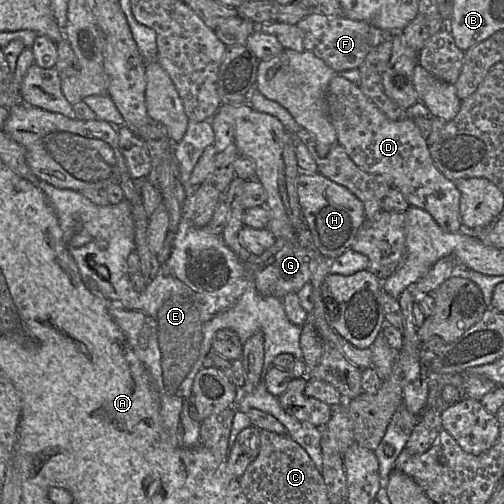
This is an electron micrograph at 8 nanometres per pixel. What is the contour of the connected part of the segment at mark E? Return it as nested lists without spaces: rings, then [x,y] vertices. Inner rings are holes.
[[[42,180],[34,184],[42,190],[52,205],[66,242],[79,231],[86,231],[91,236],[87,244],[79,248],[69,247],[70,253],[76,262],[83,283],[94,295],[103,300],[110,316],[125,335],[134,354],[146,367],[159,394],[160,415],[172,444],[184,448],[200,444],[201,423],[190,416],[193,380],[202,368],[213,366],[213,361],[207,354],[212,350],[214,334],[220,329],[230,329],[238,335],[242,344],[258,332],[261,332],[264,337],[264,363],[261,379],[253,388],[239,389],[235,411],[247,414],[251,409],[258,409],[266,412],[276,418],[287,429],[287,435],[303,449],[305,445],[309,449],[312,448],[312,444],[306,443],[305,440],[307,432],[316,434],[321,432],[321,428],[309,422],[299,421],[286,413],[278,398],[267,391],[264,380],[265,374],[273,366],[273,359],[277,355],[288,353],[296,359],[303,359],[300,348],[302,327],[288,320],[279,298],[264,296],[257,291],[249,263],[241,262],[224,244],[220,235],[211,234],[205,227],[195,227],[190,220],[182,217],[169,259],[160,266],[156,277],[147,284],[144,291],[138,292],[131,285],[127,264],[129,254],[135,250],[135,224],[129,201],[123,199],[118,204],[99,206],[85,198],[80,192],[56,188]],[[100,240],[108,242],[106,249],[98,247]]]

